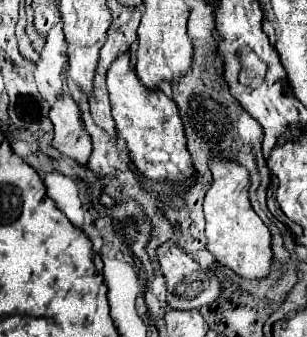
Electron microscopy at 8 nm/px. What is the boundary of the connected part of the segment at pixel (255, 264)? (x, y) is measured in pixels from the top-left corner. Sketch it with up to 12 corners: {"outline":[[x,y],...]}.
{"outline":[[211,159],[207,251],[239,277],[271,269],[245,167]]}

